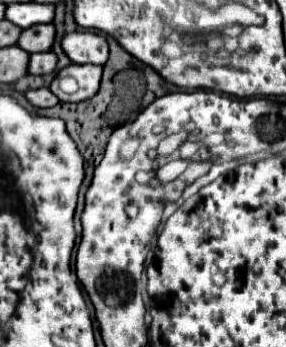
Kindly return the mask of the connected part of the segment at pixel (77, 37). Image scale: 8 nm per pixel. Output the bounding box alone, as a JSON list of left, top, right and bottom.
[61,30,109,64]

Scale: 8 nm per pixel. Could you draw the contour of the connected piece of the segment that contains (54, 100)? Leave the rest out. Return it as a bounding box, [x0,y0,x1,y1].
[25,88,59,108]

